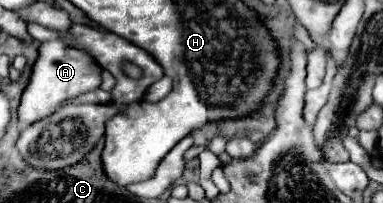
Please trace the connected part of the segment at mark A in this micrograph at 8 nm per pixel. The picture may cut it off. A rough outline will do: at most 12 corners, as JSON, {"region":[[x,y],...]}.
{"region":[[45,41],[21,97],[19,125],[101,87],[93,57]]}

